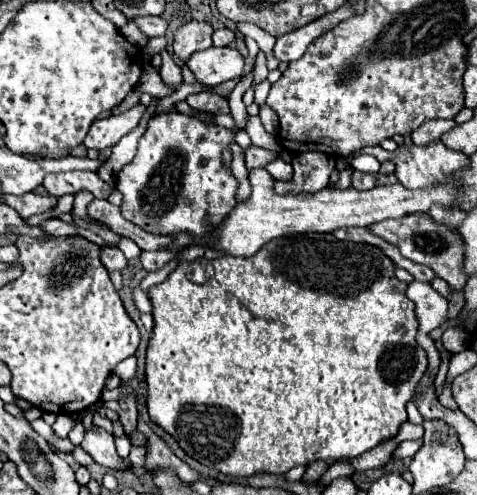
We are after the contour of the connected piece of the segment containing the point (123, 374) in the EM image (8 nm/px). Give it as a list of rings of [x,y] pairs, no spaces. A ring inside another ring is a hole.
[[[130,356],[130,358],[122,360],[122,362],[114,368],[114,374],[120,376],[120,380],[130,380],[130,378],[136,376],[136,364],[138,364],[136,356]]]

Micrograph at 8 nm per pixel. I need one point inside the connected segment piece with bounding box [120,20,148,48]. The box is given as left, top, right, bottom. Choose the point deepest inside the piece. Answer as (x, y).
(130, 31)

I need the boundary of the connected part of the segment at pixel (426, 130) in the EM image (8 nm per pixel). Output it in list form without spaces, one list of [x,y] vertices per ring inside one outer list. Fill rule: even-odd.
[[[428,120],[416,130],[416,134],[412,134],[412,142],[416,146],[428,146],[440,140],[442,134],[446,134],[446,130],[452,130],[454,126],[456,126],[454,120]]]

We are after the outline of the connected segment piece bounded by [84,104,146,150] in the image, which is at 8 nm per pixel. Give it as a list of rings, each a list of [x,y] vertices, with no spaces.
[[[136,104],[134,108],[130,108],[122,114],[96,120],[84,138],[84,146],[96,148],[96,150],[114,146],[124,134],[128,134],[130,130],[134,130],[140,124],[140,118],[144,116],[144,112],[146,112],[146,106]]]

